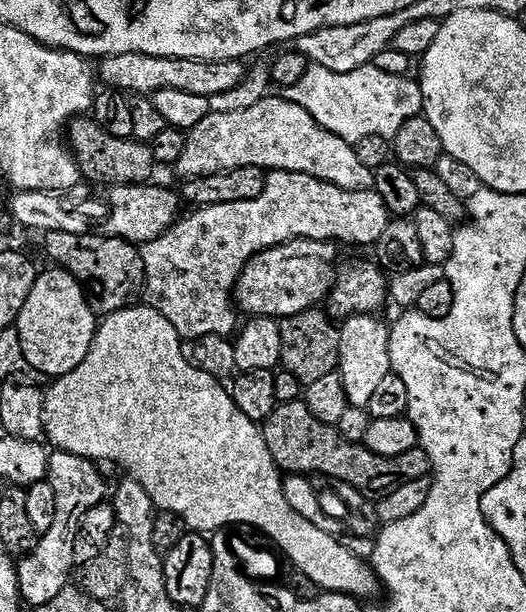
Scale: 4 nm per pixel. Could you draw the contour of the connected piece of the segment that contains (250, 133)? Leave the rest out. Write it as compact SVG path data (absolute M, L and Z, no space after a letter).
M282 95L270 96L256 100L253 106L249 106L249 110L233 110L233 114L211 112L204 120L197 122L197 126L187 132L185 154L181 154L177 165L180 177L208 176L253 166L276 172L309 174L333 186L341 186L341 190L374 189L374 171L359 161L353 144L346 144L341 138L337 138L337 134L322 128L305 110L301 110L301 106L283 99Z

